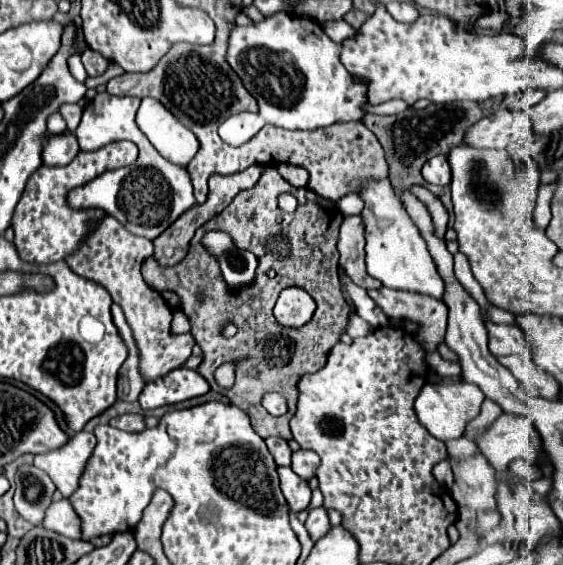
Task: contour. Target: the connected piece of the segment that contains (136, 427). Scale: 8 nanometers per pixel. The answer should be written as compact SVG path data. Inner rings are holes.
M119 415L119 417L113 417L109 421L109 425L123 429L123 431L143 431L145 429L143 417L139 417L139 415Z

